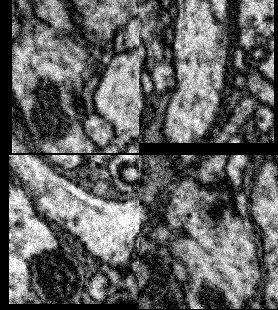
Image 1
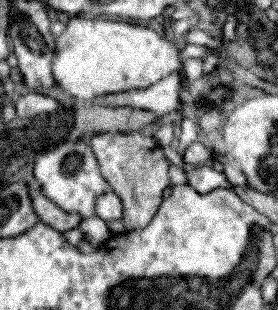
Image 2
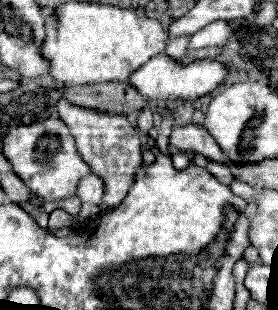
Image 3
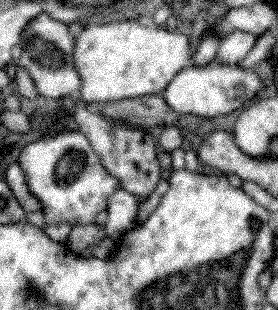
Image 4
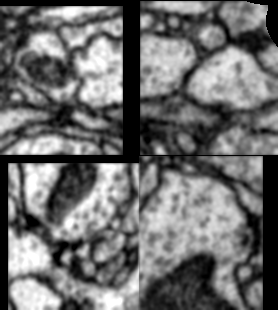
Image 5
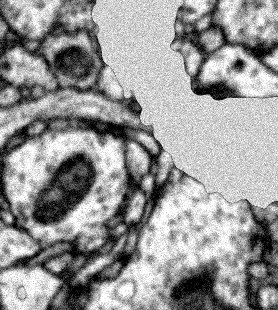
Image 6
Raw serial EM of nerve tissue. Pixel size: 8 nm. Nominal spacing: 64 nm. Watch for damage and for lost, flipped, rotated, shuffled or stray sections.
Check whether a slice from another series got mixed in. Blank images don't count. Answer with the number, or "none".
1

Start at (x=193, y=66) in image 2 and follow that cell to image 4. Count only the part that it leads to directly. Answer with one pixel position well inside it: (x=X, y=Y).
(x=206, y=52)

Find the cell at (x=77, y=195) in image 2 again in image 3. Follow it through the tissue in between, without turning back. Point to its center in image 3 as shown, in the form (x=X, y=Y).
(x=43, y=155)

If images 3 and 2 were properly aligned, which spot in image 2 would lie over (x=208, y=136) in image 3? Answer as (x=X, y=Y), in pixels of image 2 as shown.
(x=231, y=150)

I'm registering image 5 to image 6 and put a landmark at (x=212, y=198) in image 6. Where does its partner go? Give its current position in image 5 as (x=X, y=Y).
(x=203, y=197)

